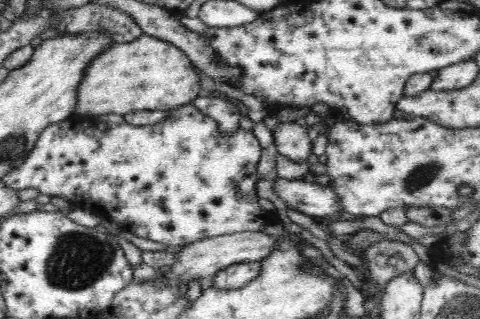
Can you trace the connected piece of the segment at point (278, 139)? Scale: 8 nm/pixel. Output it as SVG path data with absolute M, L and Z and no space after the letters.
M298 122L280 123L274 130L276 152L296 164L302 164L312 154L312 140L306 128Z

